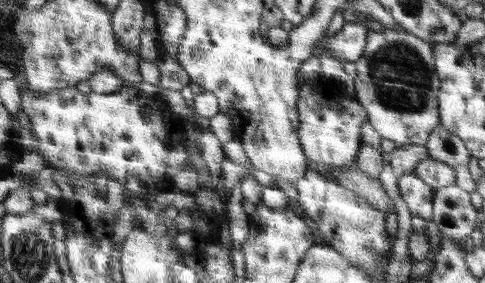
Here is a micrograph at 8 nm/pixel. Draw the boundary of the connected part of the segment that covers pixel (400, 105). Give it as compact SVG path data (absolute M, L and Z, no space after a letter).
M370 30L362 57L354 62L357 73L355 79L356 101L365 108L371 128L384 139L393 141L397 147L425 144L431 131L440 125L438 112L438 92L441 82L435 71L432 43L415 37L407 30L391 30L383 32Z

